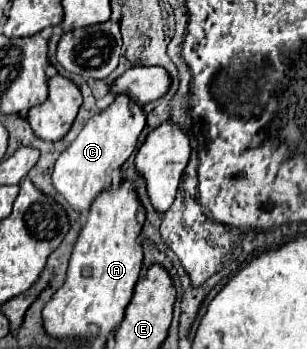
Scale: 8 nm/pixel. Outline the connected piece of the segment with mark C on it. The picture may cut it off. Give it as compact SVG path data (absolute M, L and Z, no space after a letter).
M117 94L115 100L99 114L95 114L79 132L79 136L65 148L55 162L53 186L65 196L65 200L79 212L91 208L93 198L111 186L111 172L133 154L137 138L145 128L145 112L129 94Z

